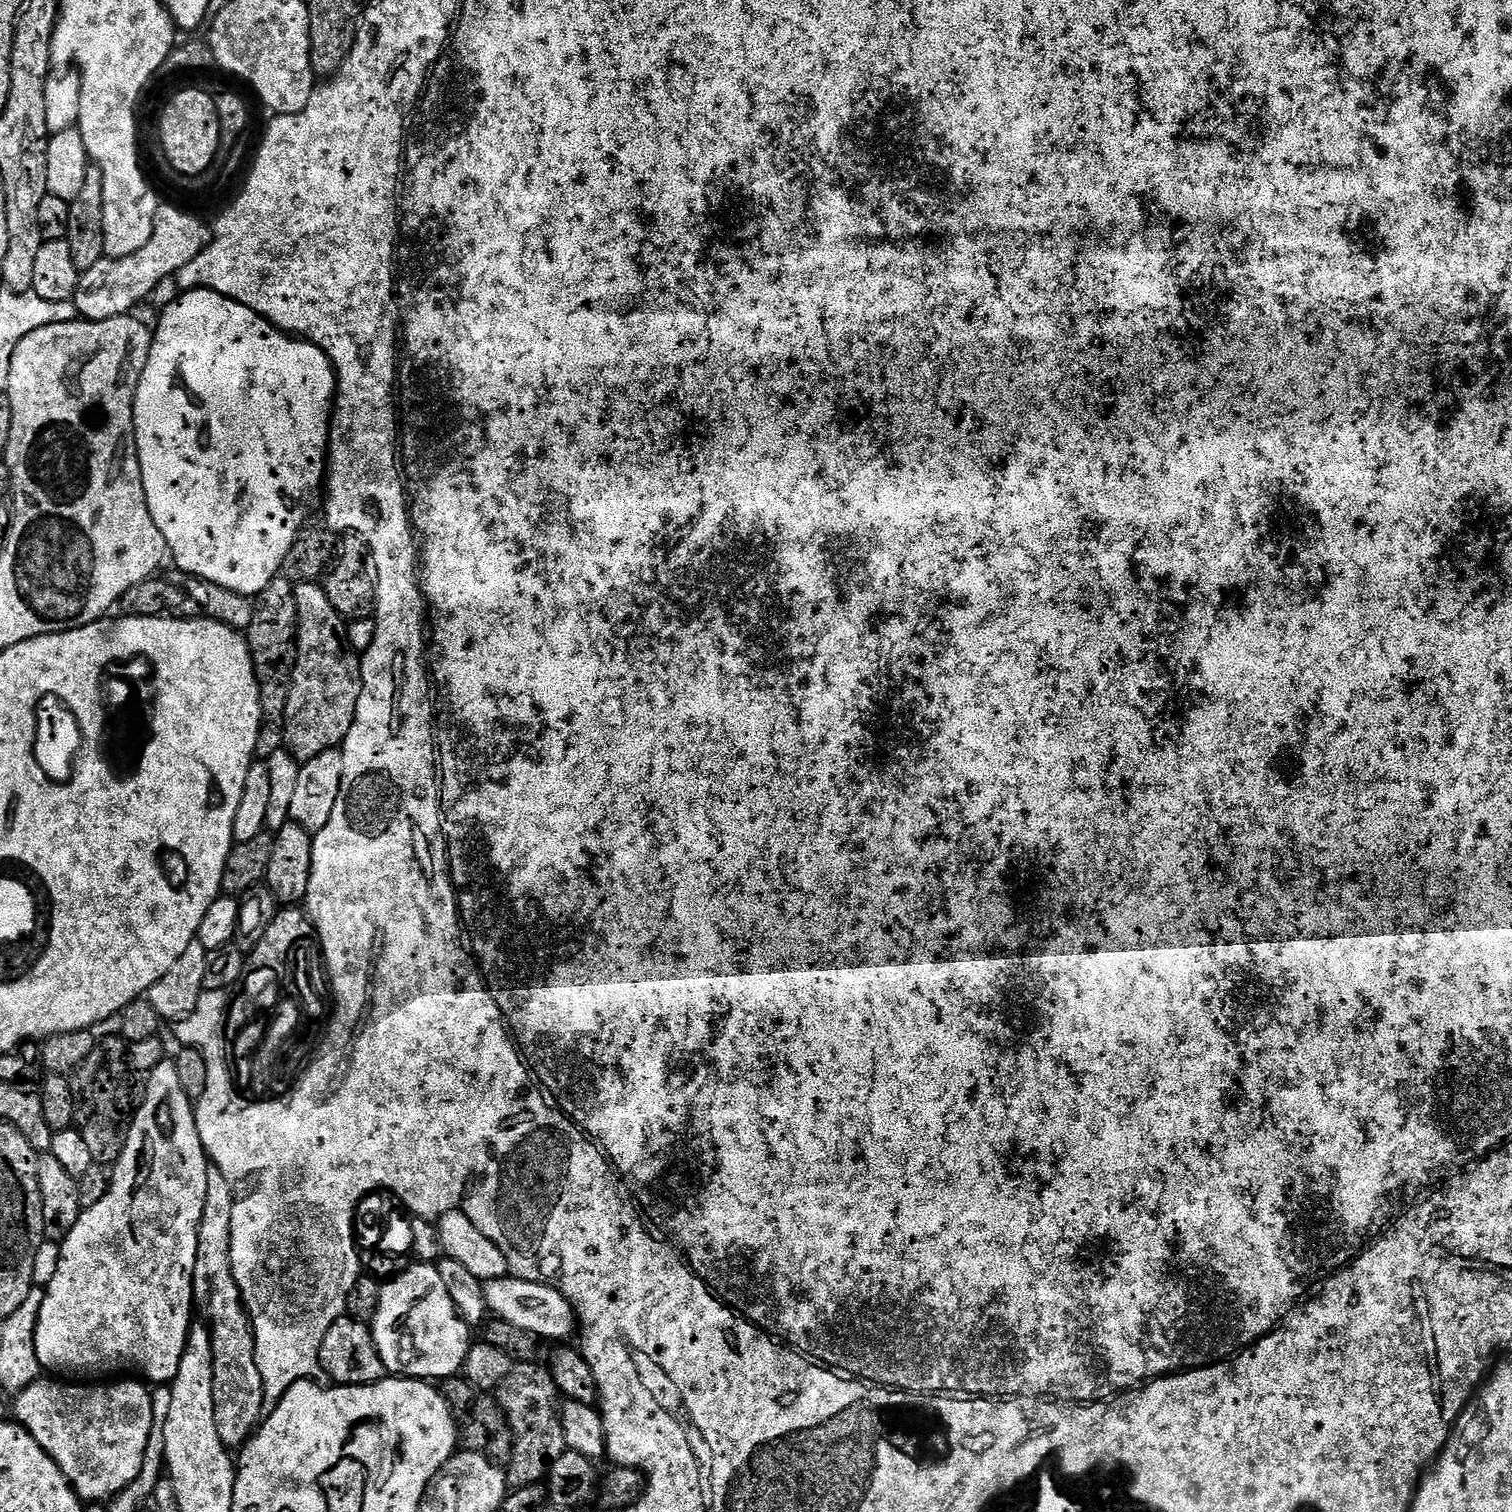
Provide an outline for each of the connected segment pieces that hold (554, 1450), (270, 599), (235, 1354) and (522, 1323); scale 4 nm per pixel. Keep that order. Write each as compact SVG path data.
M536 1362L513 1363L510 1374L494 1393L494 1399L505 1417L516 1416L519 1412L540 1412L533 1420L525 1422L524 1429L520 1432L520 1441L512 1452L512 1461L506 1464L508 1483L513 1489L541 1483L547 1477L548 1467L552 1465L553 1459L566 1450L562 1422L556 1413L556 1383L551 1371L547 1367L539 1368L538 1365Z
M277 578L261 592L256 604L254 622L246 630L248 649L254 662L256 677L260 683L260 705L264 711L264 722L260 725L256 756L267 758L281 751L284 743L284 711L292 685L292 671L296 665L296 642L298 633L298 602L296 589L290 580Z
M209 1167L206 1206L202 1210L202 1222L198 1226L198 1258L194 1266L194 1296L197 1301L208 1296L208 1305L204 1312L212 1333L212 1353L214 1354L214 1418L218 1422L218 1438L230 1450L239 1449L248 1443L248 1437L261 1423L265 1411L264 1383L262 1374L256 1365L256 1340L252 1337L252 1325L232 1281L232 1263L230 1262L230 1218L234 1210L234 1188L216 1167Z
M505 1278L489 1280L484 1284L484 1297L489 1313L495 1319L506 1322L510 1326L518 1326L518 1330L526 1330L531 1336L552 1342L564 1342L572 1331L578 1328L578 1313L565 1296L549 1284L539 1284L529 1280Z

